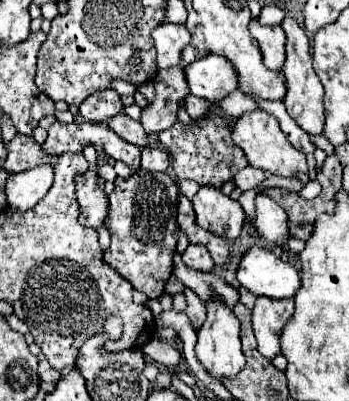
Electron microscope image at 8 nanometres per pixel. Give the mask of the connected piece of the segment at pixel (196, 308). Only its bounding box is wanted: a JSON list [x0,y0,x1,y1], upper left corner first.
[183,287,205,329]

